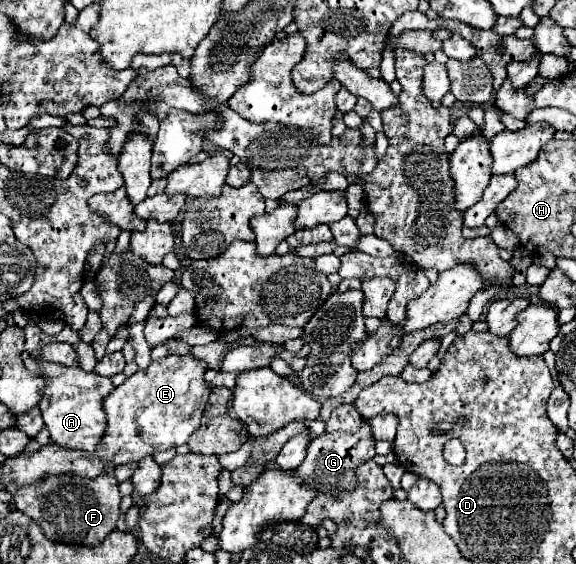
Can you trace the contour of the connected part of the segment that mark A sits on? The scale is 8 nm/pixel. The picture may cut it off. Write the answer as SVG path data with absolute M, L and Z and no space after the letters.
M28 357L24 363L30 371L36 371L48 379L48 389L44 389L40 411L44 417L44 425L50 431L50 441L70 449L94 451L106 431L106 413L102 407L102 399L114 389L114 385L110 387L110 377L88 373L82 367L38 363L38 359L34 357Z

